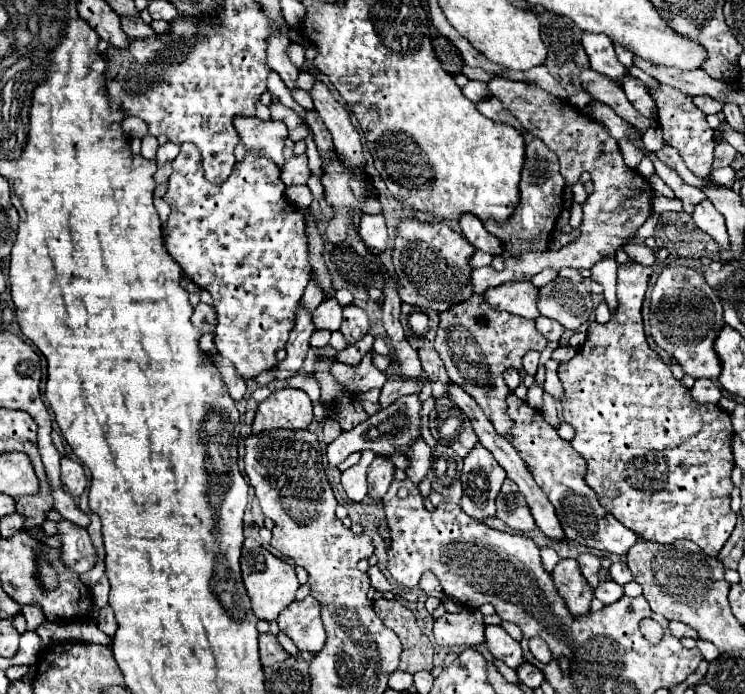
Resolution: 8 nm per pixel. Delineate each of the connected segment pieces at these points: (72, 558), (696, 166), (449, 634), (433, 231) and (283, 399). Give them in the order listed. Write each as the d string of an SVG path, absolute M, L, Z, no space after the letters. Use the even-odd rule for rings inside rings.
M61 520L57 524L57 530L57 536L61 538L61 564L75 574L91 570L95 564L95 550L91 546L87 530L73 526L69 520Z
M661 86L659 90L649 90L649 92L657 102L657 110L659 110L657 122L663 130L665 142L679 150L687 168L695 176L705 178L709 174L709 168L713 162L713 130L707 126L705 114L691 102L691 96L687 96L679 90L673 90L671 86Z
M465 608L457 614L443 614L433 624L433 636L439 646L477 646L485 642L485 622L477 608Z
M403 220L393 244L393 264L401 282L401 300L411 306L445 312L449 306L471 298L469 258L475 248L447 224Z
M297 388L275 390L267 400L257 406L253 420L253 432L273 428L307 428L313 420L313 406L307 392Z

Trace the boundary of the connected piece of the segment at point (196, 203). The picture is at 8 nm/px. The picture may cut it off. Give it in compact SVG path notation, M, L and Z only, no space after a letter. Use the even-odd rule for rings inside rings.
M181 144L181 152L173 160L169 190L163 200L171 208L167 222L167 252L181 264L191 282L209 290L213 296L213 306L219 314L215 330L217 354L231 360L243 380L275 368L275 352L287 344L289 332L295 326L295 306L311 278L309 260L305 258L303 216L285 200L285 184L281 182L279 168L267 158L247 152L245 160L235 164L231 176L223 184L213 186L203 178L197 148L193 144Z

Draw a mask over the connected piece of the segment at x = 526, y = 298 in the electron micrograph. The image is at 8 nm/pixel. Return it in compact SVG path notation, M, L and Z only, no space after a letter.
M505 282L483 292L485 302L495 310L505 310L523 318L537 318L537 288L531 282Z

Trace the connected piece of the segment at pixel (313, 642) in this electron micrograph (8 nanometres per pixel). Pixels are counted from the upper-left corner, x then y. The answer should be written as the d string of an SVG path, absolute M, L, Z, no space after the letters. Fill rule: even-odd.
M307 596L291 602L277 618L281 632L285 632L299 650L317 652L325 646L325 626L321 626L321 604Z

